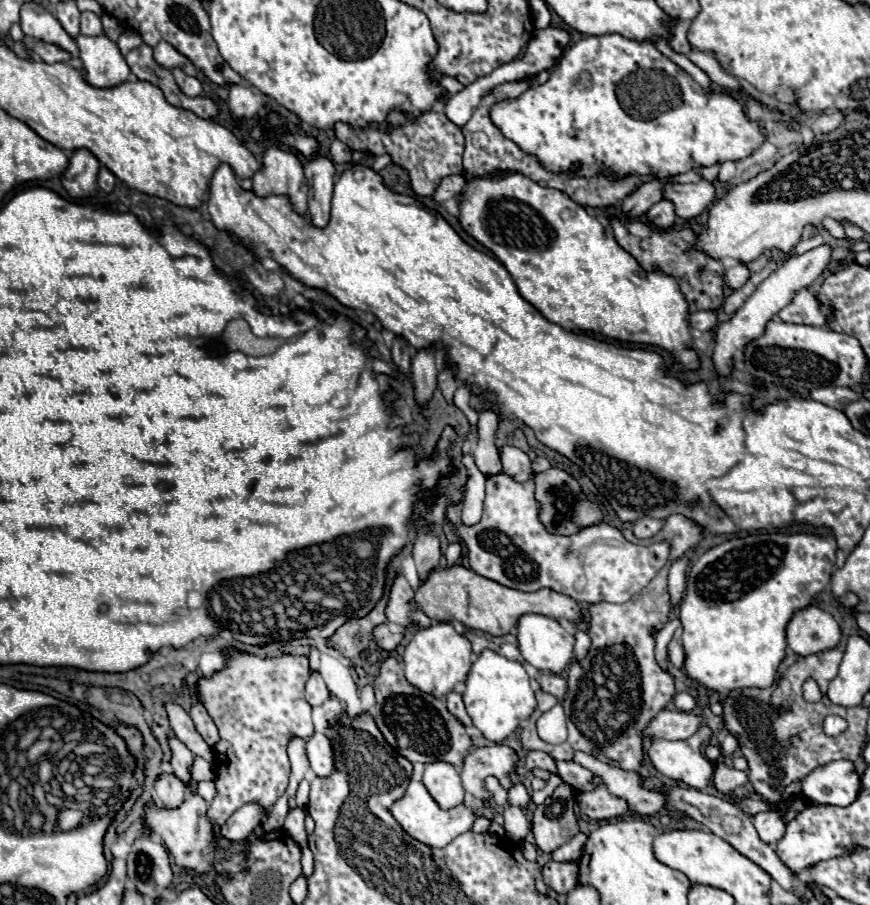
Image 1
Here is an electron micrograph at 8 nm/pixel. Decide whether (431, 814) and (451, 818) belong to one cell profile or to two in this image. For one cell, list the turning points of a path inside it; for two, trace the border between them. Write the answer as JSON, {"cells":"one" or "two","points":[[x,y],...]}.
{"cells":"one","points":[[439,826]]}

